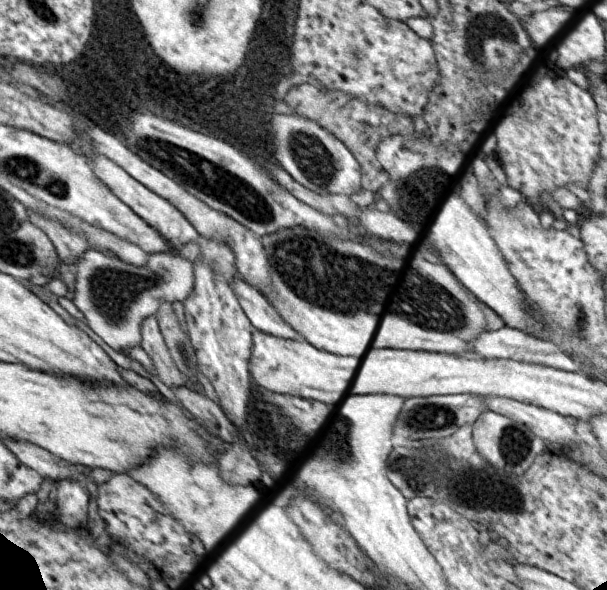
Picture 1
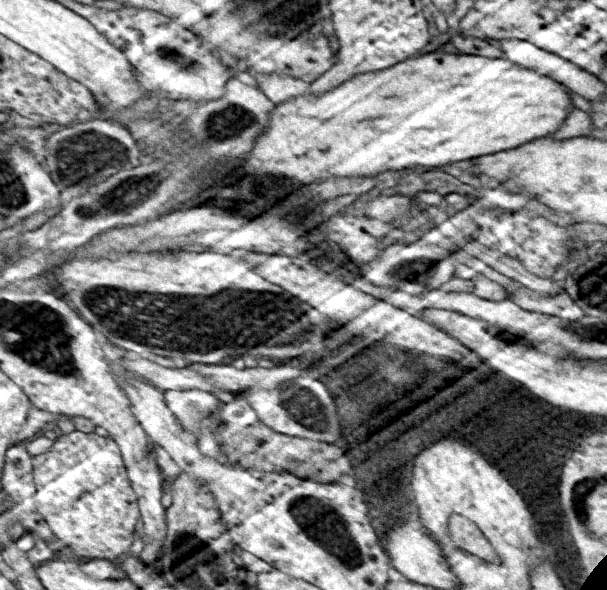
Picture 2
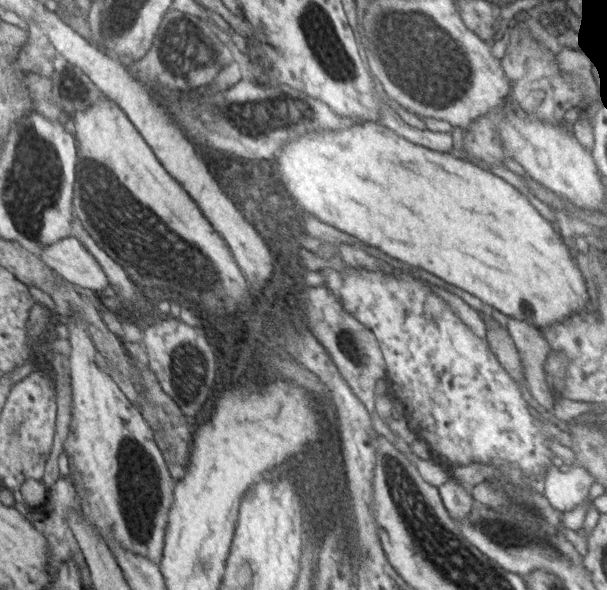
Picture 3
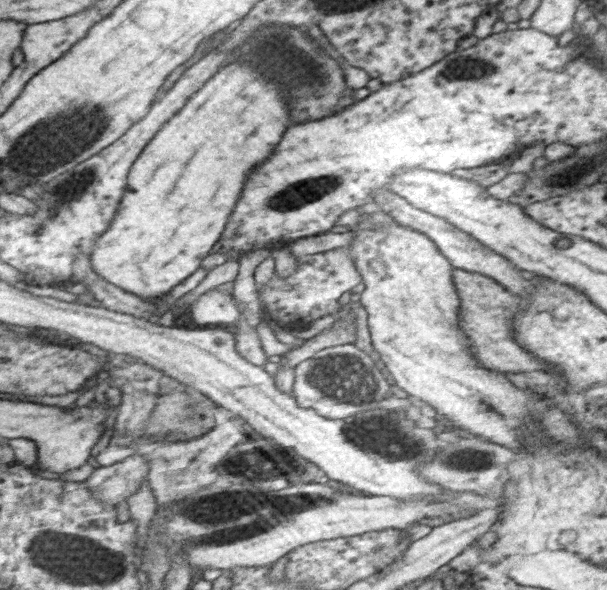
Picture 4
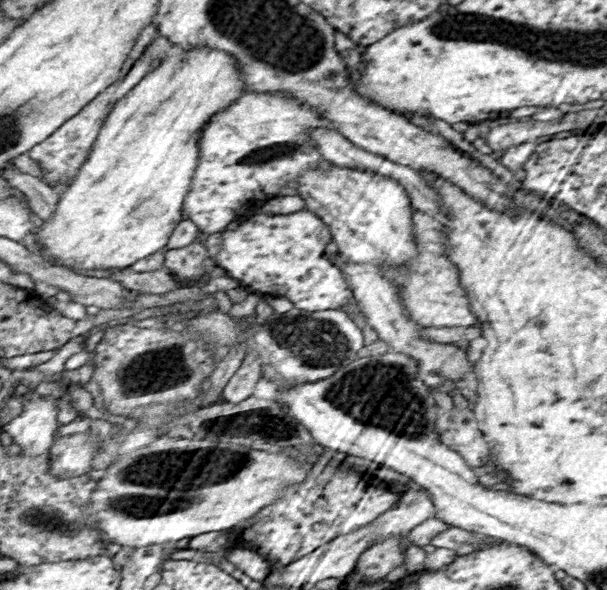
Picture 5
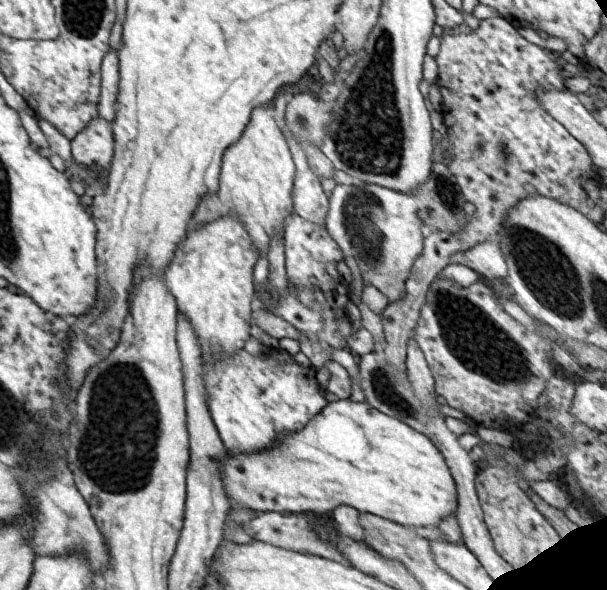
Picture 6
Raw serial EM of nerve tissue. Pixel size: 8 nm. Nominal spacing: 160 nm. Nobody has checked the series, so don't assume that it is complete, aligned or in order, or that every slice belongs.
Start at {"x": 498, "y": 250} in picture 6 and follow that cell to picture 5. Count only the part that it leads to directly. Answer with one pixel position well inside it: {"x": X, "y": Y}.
{"x": 242, "y": 387}

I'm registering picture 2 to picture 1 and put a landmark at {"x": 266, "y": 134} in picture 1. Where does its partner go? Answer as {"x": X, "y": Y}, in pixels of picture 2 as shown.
{"x": 377, "y": 424}

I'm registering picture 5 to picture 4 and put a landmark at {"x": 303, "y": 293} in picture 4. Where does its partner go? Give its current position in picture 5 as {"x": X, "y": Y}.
{"x": 280, "y": 252}

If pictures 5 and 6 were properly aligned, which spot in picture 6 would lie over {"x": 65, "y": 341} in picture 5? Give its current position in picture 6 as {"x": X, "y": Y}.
{"x": 492, "y": 430}

